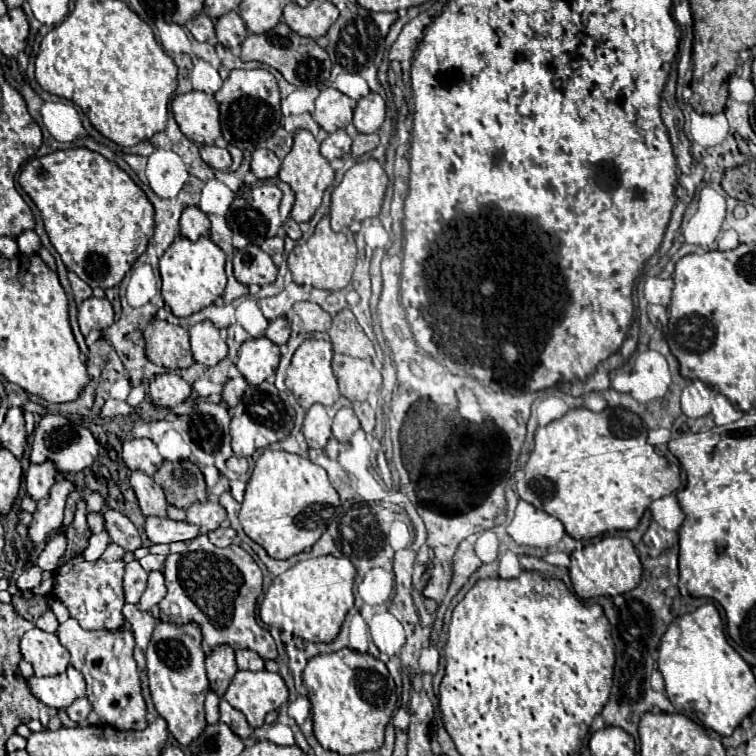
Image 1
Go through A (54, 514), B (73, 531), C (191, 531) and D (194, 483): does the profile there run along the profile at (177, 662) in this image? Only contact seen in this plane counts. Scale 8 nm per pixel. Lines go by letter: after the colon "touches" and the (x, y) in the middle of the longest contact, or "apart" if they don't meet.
A: apart
B: apart
C: apart
D: apart

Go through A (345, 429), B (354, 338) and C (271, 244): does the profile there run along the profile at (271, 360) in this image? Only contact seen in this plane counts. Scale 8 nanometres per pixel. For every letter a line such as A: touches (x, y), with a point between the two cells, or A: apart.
A: apart
B: apart
C: apart

